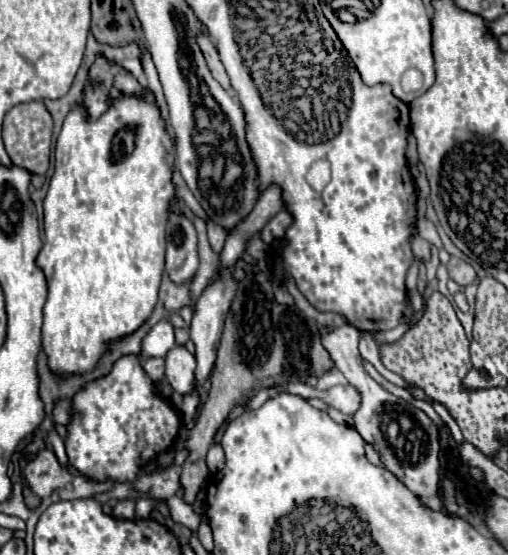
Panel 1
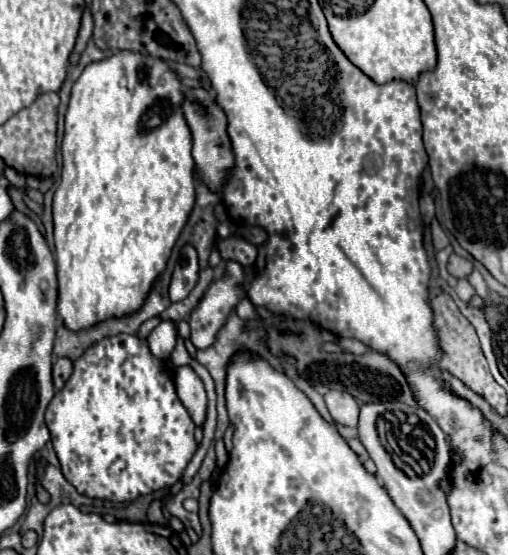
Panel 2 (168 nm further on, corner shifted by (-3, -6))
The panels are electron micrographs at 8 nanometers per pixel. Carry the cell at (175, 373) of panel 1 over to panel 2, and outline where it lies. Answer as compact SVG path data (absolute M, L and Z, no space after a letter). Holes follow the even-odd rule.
M176 367L174 369L174 379L176 379L176 391L178 397L182 401L182 405L186 407L186 411L190 413L192 421L202 427L206 421L206 409L208 409L208 399L206 399L206 391L204 385L200 381L200 377L192 371L192 367Z

